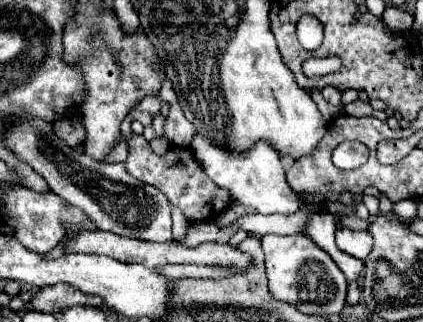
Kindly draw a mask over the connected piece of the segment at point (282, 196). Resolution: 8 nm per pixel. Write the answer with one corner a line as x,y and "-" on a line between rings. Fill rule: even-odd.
194,135
190,143
196,161
202,165
206,175
220,187
230,189
234,203
254,207
262,215
270,213
294,213
300,207
300,197
286,183
282,159
268,141
256,141
246,153
232,153
228,147
220,147
204,135

